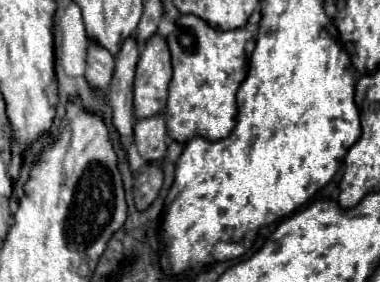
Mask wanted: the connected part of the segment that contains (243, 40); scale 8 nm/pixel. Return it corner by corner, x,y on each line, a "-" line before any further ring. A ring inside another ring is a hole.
183,14
175,22
175,30
167,36
167,44
171,50
171,60
173,60
173,78
169,84
169,100
167,100
167,132
173,140
177,142
187,142
193,136
203,136
211,140
227,138
231,130
235,128
235,116
237,116
237,102
235,94
243,78
247,76
247,42
253,40
247,28
237,28
237,30
215,30
211,28
203,18
193,16
193,14

